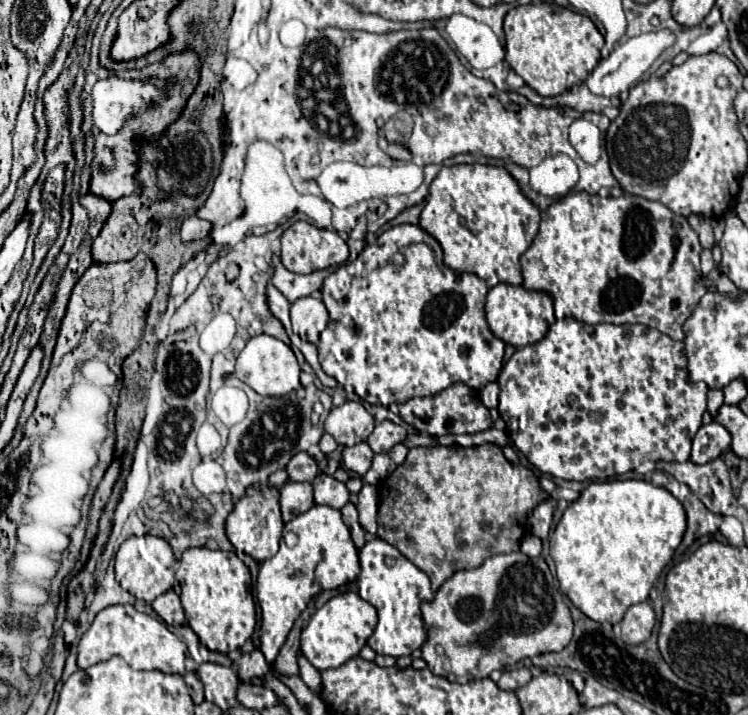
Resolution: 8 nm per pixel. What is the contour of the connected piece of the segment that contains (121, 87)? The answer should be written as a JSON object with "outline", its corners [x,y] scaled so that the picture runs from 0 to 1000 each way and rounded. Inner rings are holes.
{"outline":[[[156,105],[140,110],[140,113],[130,113],[122,124],[122,136],[124,136],[124,175],[132,178],[135,186],[143,186],[143,189],[151,189],[156,186],[167,166],[180,161],[180,158],[189,158],[194,155],[197,144],[199,141],[210,141],[215,127],[221,124],[221,113],[215,110],[207,110],[207,113],[199,113],[199,116],[191,116],[191,113],[167,113]]]}

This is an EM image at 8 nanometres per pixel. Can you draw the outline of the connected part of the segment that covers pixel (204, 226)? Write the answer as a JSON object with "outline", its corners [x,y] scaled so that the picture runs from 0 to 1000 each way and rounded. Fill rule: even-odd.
{"outline":[[[253,303],[242,312],[242,337],[263,337],[282,326],[282,312],[274,312],[271,306]]]}

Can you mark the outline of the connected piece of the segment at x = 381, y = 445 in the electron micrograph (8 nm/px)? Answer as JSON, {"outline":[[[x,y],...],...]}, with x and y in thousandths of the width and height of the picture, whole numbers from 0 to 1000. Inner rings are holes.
{"outline":[[[515,586],[515,589],[501,594],[501,603],[493,608],[491,620],[499,628],[499,634],[515,634],[525,622],[536,620],[541,611],[544,611],[544,603],[536,594]]]}

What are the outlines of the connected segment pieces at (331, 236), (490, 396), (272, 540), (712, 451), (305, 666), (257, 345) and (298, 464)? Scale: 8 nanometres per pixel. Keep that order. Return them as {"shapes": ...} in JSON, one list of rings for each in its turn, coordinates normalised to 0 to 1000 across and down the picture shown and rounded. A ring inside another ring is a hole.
{"shapes":[[[[410,309],[392,312],[376,331],[376,368],[392,382],[418,382],[445,371],[461,368],[467,359],[464,340],[440,320],[426,320]]],[[[662,533],[651,536],[646,544],[643,544],[643,558],[646,564],[656,572],[656,569],[664,569],[664,558],[667,558],[667,538]]],[[[360,678],[333,681],[330,695],[322,698],[322,703],[317,703],[317,709],[303,726],[303,748],[311,765],[336,776],[345,786],[352,786],[372,772],[376,743],[378,743],[378,729],[373,715],[373,687]]],[[[948,592],[940,594],[929,614],[926,614],[926,631],[924,631],[924,645],[926,648],[948,648],[969,634],[969,628],[977,622],[977,606],[961,594],[961,592]]],[[[400,919],[400,944],[402,944],[402,950],[408,952],[408,958],[410,958],[421,972],[429,972],[429,969],[432,969],[429,941],[426,941],[408,919]]],[[[354,466],[336,471],[330,477],[328,488],[317,497],[317,508],[314,508],[317,530],[322,530],[333,541],[338,541],[352,555],[376,555],[376,552],[394,547],[397,541],[402,541],[400,522],[402,522],[402,516],[400,516],[397,499],[389,491],[389,485]]],[[[397,634],[386,648],[384,648],[384,662],[386,662],[386,673],[394,673],[394,676],[418,676],[421,667],[426,664],[426,656],[424,656],[424,645],[418,639],[413,639],[410,634]]]]}

